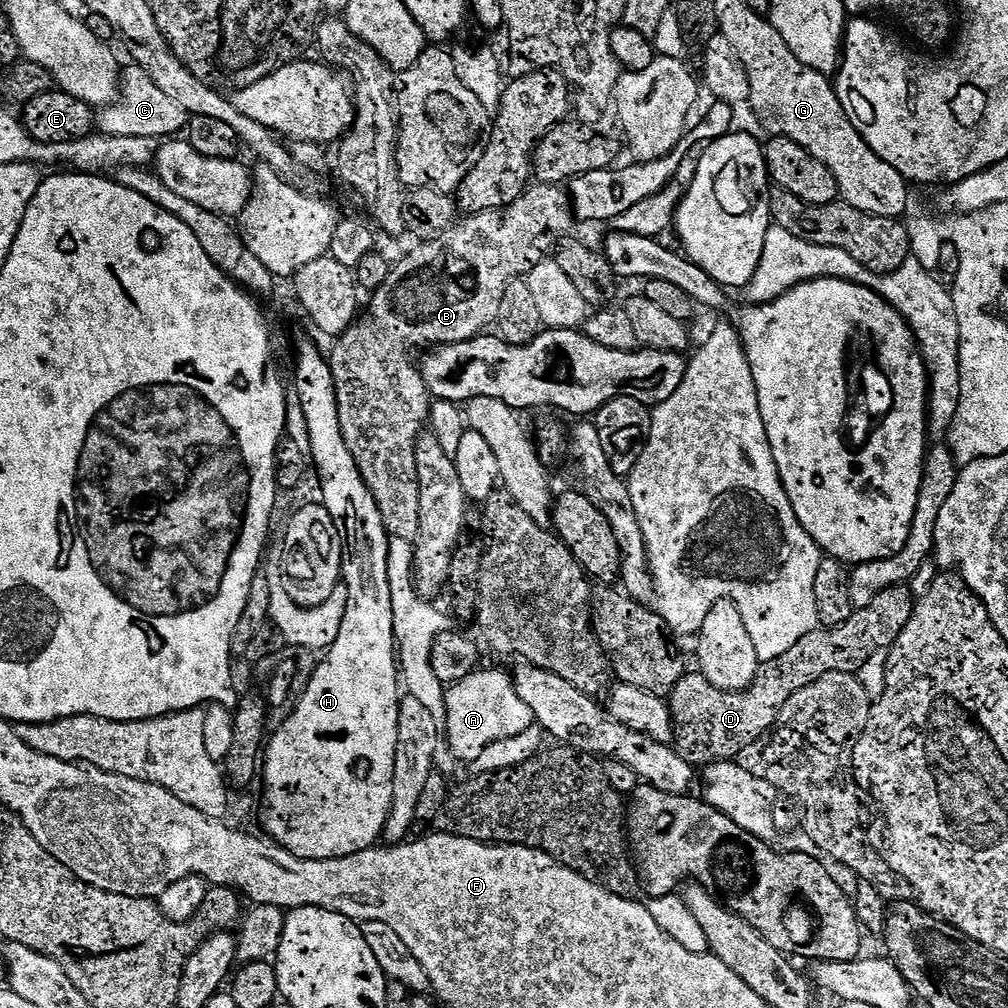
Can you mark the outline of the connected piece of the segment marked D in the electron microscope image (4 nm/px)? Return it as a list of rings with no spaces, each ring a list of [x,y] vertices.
[[[901,586],[884,590],[870,606],[855,609],[842,626],[821,626],[806,634],[806,638],[802,638],[798,646],[790,646],[782,658],[763,661],[754,682],[742,692],[718,690],[718,686],[711,684],[699,671],[689,671],[667,697],[668,707],[672,709],[672,738],[677,754],[693,766],[709,766],[740,758],[744,751],[747,753],[756,746],[751,744],[758,743],[768,731],[768,735],[773,731],[782,706],[786,706],[798,690],[818,682],[818,678],[826,674],[859,673],[859,668],[866,667],[879,652],[887,653],[912,617],[914,596],[912,600],[910,589]]]

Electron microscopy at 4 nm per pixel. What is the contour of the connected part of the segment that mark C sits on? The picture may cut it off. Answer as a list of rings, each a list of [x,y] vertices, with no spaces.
[[[129,63],[122,72],[118,99],[107,105],[99,113],[98,128],[105,136],[130,138],[131,136],[154,136],[157,138],[172,138],[183,133],[188,127],[189,115],[178,102],[172,101],[168,95],[158,90],[154,78],[146,70],[135,63]]]

